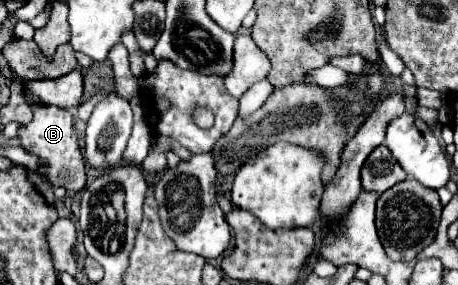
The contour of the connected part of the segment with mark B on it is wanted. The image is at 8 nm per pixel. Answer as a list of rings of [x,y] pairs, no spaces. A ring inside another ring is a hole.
[[[24,92],[26,102],[34,106],[34,118],[30,124],[20,126],[18,138],[26,152],[40,158],[38,172],[44,174],[52,186],[64,186],[66,190],[82,190],[86,186],[86,174],[84,174],[84,156],[78,146],[78,136],[74,130],[74,118],[68,110],[62,110],[58,106],[46,106],[34,96],[32,92]]]

